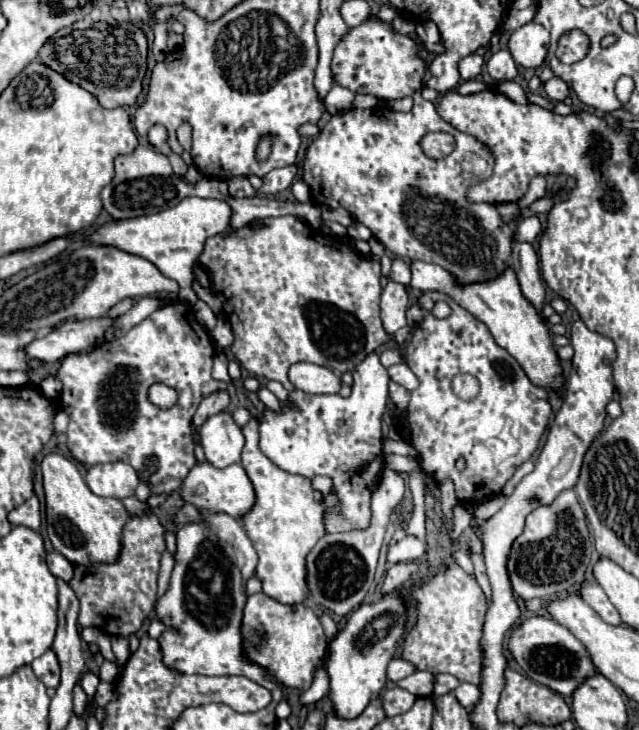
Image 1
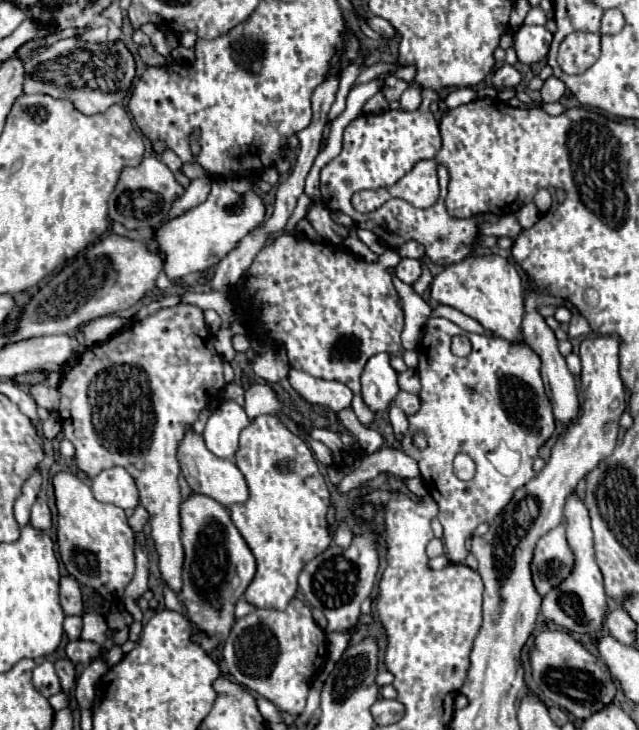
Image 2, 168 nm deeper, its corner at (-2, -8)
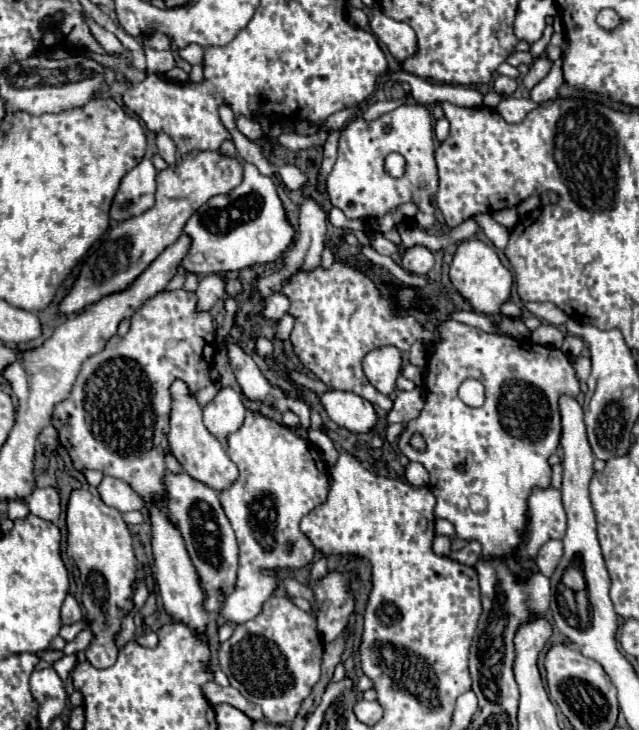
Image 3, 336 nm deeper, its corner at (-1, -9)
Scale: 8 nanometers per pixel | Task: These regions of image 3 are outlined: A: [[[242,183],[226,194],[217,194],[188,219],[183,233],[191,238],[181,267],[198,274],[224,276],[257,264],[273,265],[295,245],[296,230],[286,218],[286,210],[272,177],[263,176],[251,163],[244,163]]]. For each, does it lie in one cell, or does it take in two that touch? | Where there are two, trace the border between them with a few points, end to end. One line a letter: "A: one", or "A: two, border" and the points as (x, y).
A: one

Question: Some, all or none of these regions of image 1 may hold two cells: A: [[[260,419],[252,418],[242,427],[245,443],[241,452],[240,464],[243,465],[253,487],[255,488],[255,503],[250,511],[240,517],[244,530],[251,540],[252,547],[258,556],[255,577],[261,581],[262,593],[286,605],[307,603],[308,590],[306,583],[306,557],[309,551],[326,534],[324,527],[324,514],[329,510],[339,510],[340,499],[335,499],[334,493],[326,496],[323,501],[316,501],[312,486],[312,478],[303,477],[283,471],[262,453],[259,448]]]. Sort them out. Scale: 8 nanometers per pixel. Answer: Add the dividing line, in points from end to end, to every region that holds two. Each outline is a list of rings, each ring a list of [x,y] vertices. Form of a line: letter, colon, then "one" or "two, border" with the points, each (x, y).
A: one

